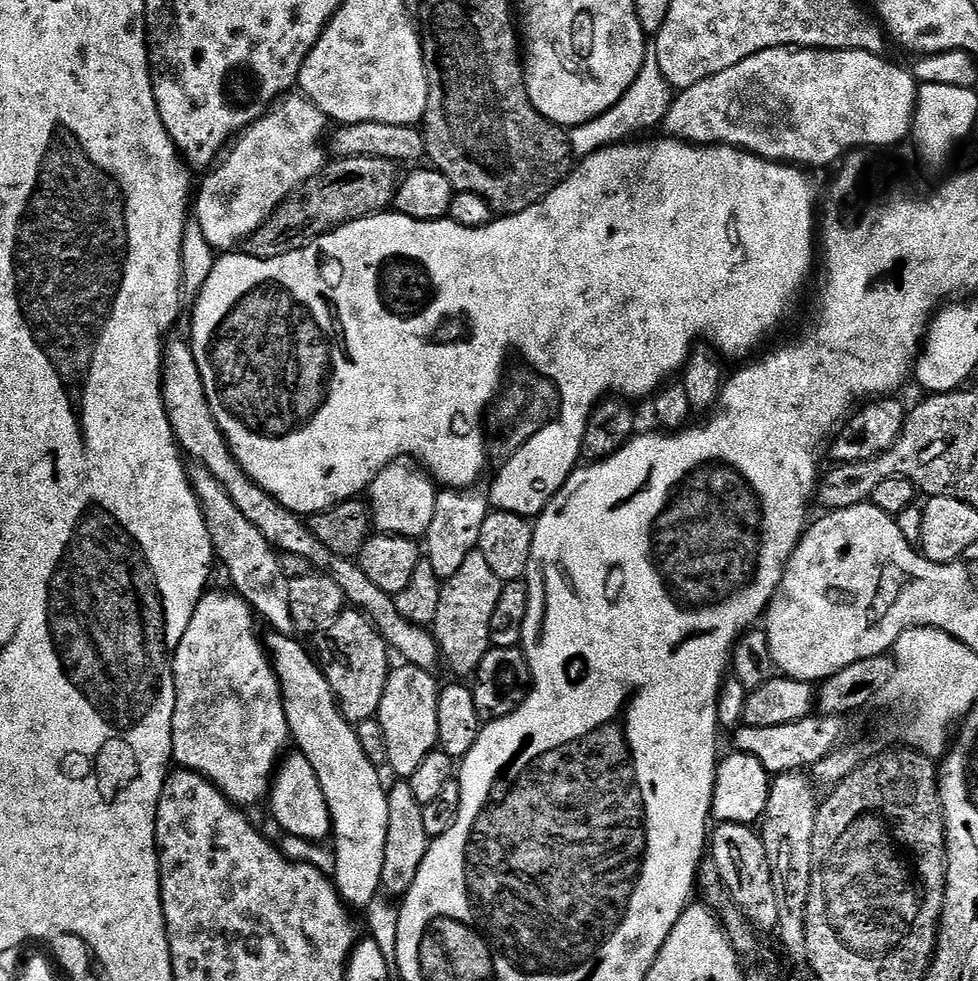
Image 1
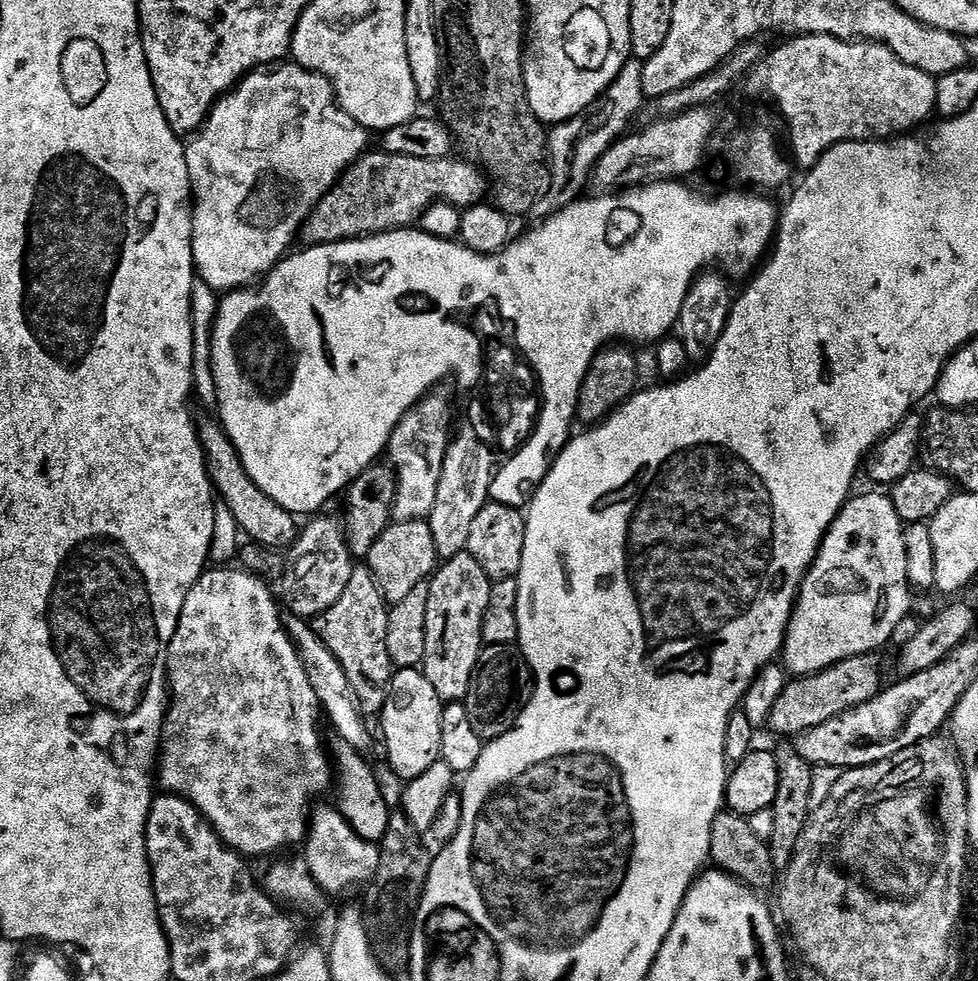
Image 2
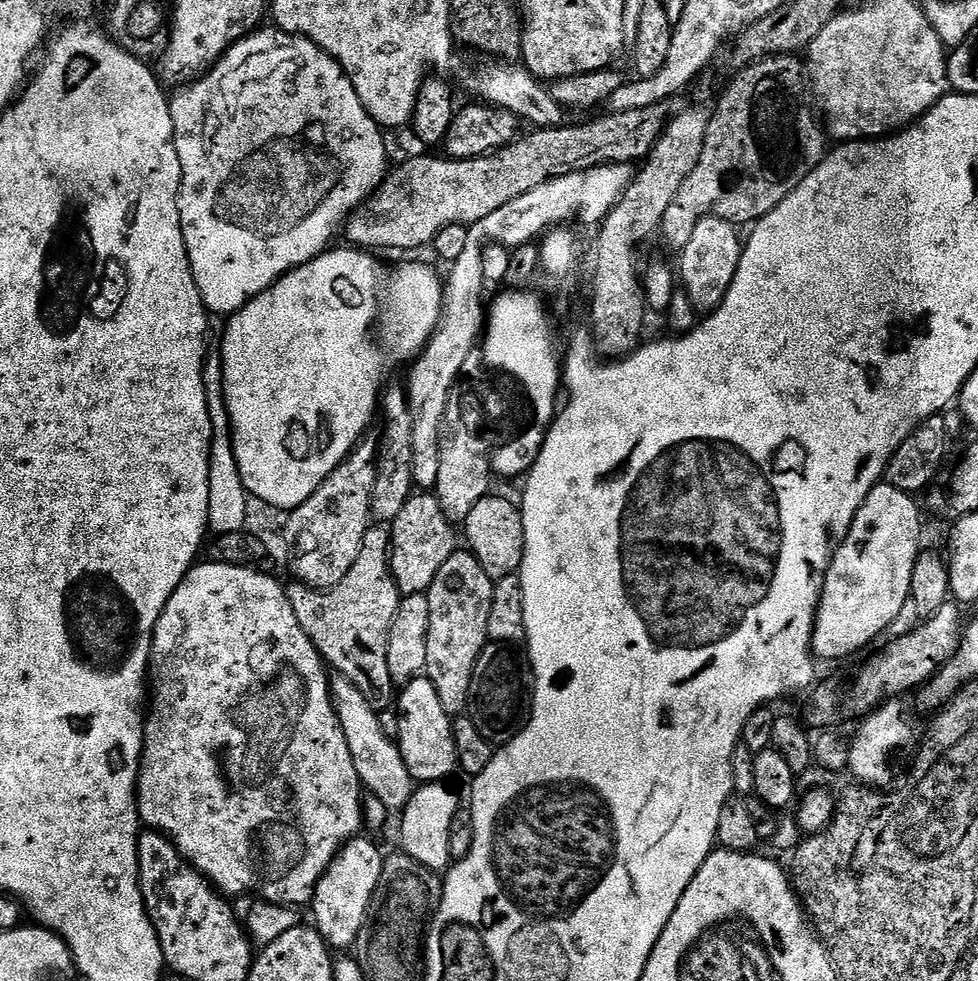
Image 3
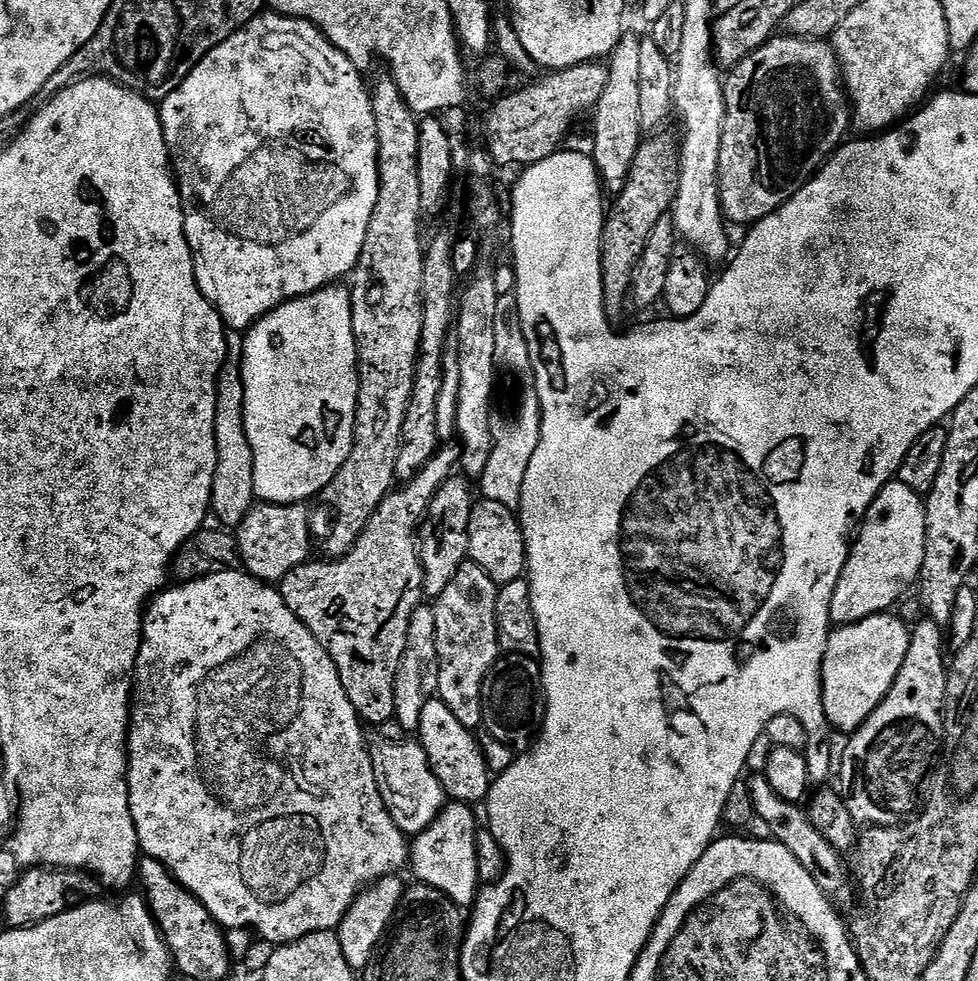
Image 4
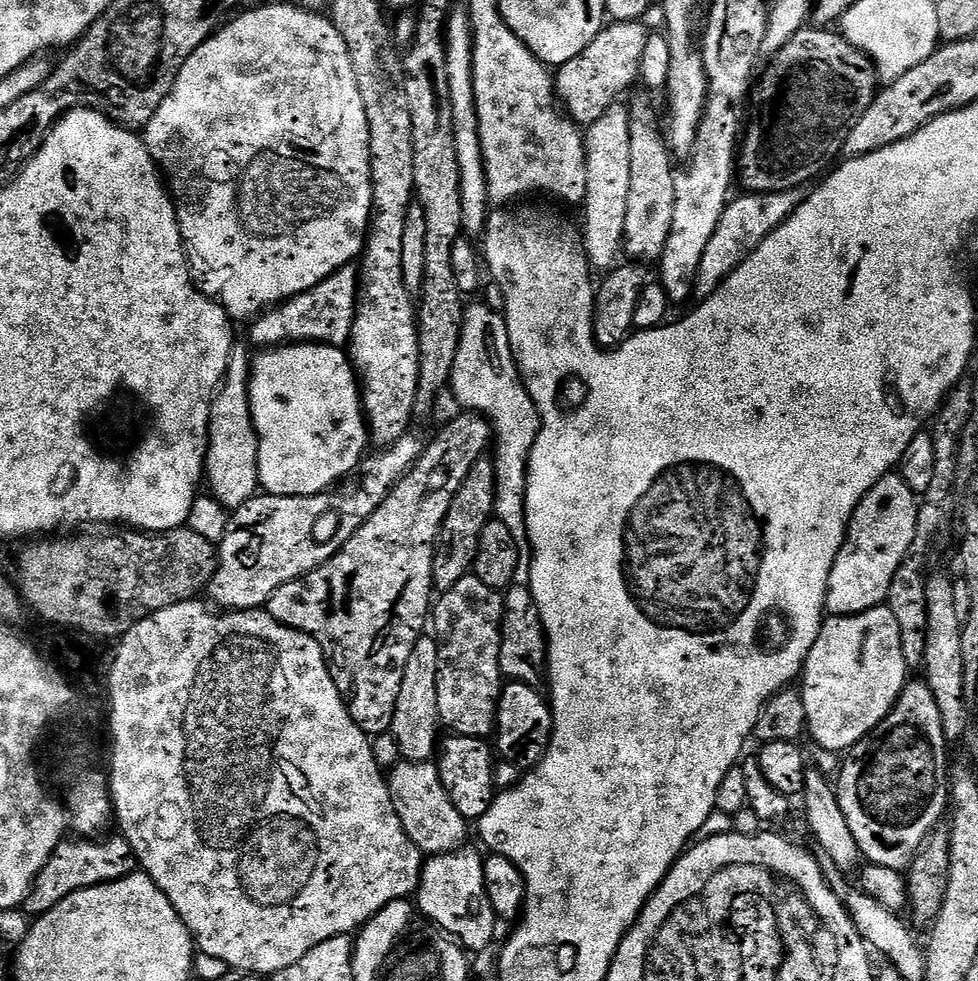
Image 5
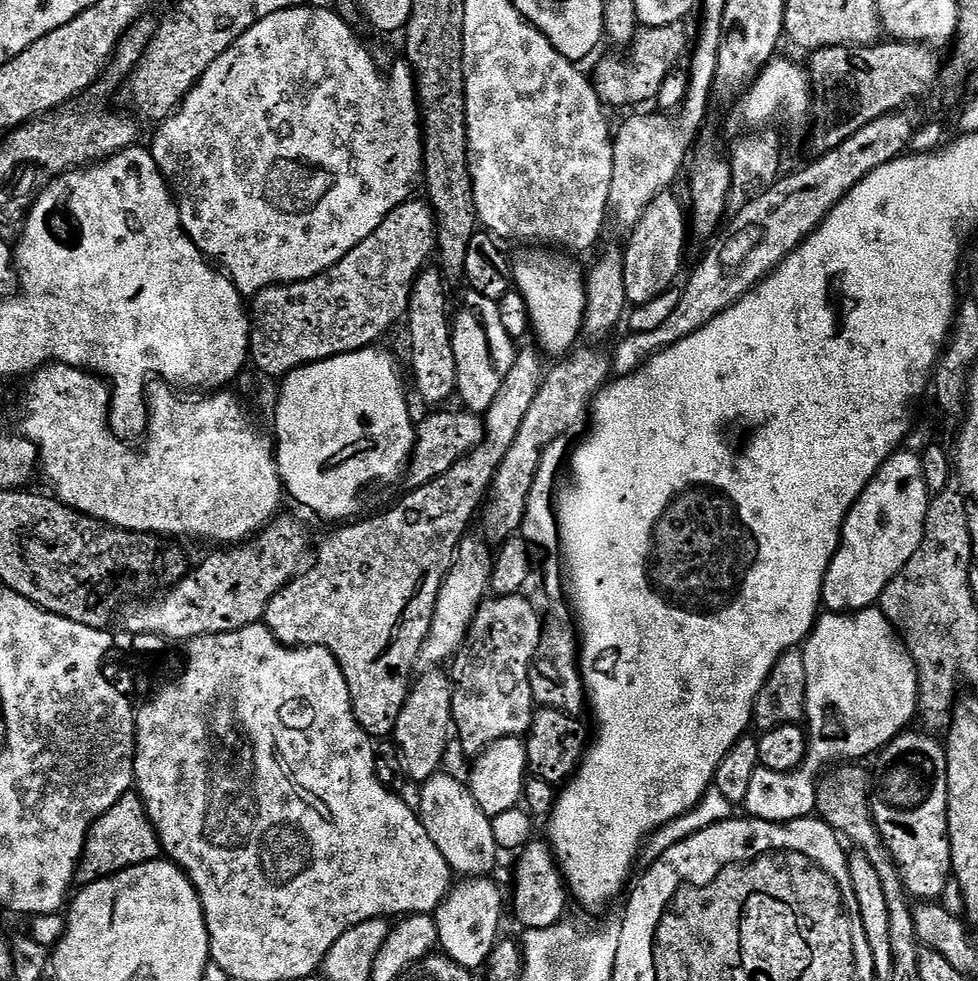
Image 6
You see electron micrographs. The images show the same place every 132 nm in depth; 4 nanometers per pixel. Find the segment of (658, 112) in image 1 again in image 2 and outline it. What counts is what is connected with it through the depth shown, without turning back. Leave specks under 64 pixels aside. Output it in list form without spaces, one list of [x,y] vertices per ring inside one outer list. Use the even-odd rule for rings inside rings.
[[[628,59],[626,66],[622,66],[618,78],[614,78],[614,82],[583,116],[575,116],[565,124],[555,125],[548,132],[548,155],[552,177],[546,194],[542,194],[539,202],[532,207],[530,216],[531,219],[534,218],[533,221],[547,220],[554,213],[564,209],[567,204],[581,199],[585,191],[584,183],[586,185],[589,183],[590,173],[602,158],[602,154],[606,154],[609,146],[616,143],[633,127],[632,119],[641,115],[646,103],[642,90],[643,69],[644,61]]]

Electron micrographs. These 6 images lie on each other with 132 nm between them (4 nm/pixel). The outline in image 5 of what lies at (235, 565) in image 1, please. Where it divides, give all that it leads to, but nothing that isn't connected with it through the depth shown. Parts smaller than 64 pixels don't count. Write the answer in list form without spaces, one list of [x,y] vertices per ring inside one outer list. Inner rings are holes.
[[[427,761],[400,762],[388,778],[389,787],[399,802],[401,819],[404,821],[407,834],[421,853],[439,854],[454,852],[465,843],[468,836],[468,824],[459,805],[456,804],[444,783],[439,767]]]

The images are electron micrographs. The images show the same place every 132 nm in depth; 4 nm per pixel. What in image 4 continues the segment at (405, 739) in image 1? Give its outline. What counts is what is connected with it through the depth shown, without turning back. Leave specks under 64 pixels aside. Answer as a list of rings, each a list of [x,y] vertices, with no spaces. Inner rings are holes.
[[[433,698],[422,706],[422,718],[418,729],[418,743],[424,748],[428,765],[444,788],[445,797],[469,806],[487,797],[490,787],[488,764],[484,761],[484,752],[478,741],[472,737],[473,729],[467,724],[458,722],[454,714],[438,698]]]

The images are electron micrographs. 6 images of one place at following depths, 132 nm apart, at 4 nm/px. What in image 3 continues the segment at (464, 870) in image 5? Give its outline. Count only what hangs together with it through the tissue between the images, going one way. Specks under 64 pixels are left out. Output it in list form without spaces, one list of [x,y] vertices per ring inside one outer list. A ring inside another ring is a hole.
[[[424,782],[409,798],[409,802],[399,813],[400,844],[403,855],[417,860],[424,868],[437,874],[443,873],[453,863],[451,854],[451,826],[454,816],[462,807],[456,792],[444,782]]]

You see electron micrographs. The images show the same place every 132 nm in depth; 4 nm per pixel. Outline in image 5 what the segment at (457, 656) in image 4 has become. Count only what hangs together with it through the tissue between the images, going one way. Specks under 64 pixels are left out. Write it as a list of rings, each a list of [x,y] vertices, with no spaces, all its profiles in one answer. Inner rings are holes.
[[[469,574],[449,592],[440,592],[430,613],[434,628],[436,624],[435,635],[442,641],[438,690],[440,716],[455,735],[488,738],[491,732],[493,735],[497,731],[505,609],[505,597],[499,591],[488,586],[479,575]]]

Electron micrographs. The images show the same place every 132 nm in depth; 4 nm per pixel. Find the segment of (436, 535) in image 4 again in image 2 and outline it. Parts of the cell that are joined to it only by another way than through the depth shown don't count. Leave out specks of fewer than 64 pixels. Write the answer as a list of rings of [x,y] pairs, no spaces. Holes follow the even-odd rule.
[[[397,519],[389,524],[382,538],[378,538],[378,542],[374,542],[374,546],[368,552],[366,564],[372,569],[374,578],[389,605],[402,602],[402,598],[414,591],[414,586],[425,583],[438,567],[434,534],[427,519]]]

